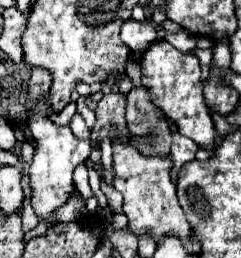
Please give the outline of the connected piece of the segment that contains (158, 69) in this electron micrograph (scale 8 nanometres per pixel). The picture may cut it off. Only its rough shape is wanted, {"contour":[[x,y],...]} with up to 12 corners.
{"contour":[[169,42],[141,56],[163,118],[213,152],[217,132],[197,56]]}

